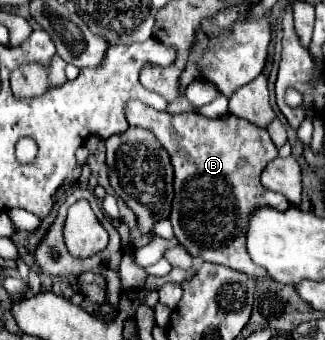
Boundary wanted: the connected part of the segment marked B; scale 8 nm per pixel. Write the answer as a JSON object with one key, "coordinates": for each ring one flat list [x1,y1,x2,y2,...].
{"coordinates":[[130,100,130,104,126,104,126,120,132,126,142,126,152,130,172,158,174,202,172,202,170,222,174,226,178,242,186,248,186,252,198,262,202,260,202,262,222,264,254,278,266,278,268,276,266,270,258,268,258,264,254,264,246,252,246,224,250,220,250,212,254,212,254,208,260,206,270,206,282,212,290,208,290,202,282,194,274,194,260,184,262,168,278,156,278,148,272,144,268,132,234,114,224,114,220,118,206,118,200,114,186,114,186,112,168,114,168,112,158,112,138,100]]}

